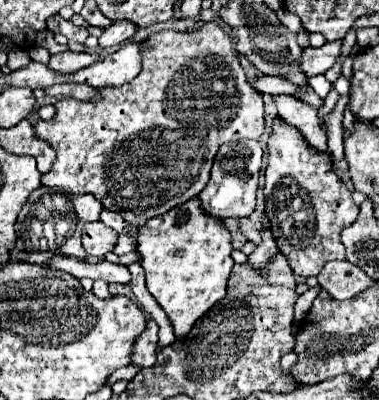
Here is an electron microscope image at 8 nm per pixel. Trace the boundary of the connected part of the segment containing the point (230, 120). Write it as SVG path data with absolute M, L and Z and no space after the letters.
M204 23L202 29L192 33L152 33L142 43L142 51L144 71L130 83L102 89L98 101L60 99L56 103L56 119L38 121L34 125L36 135L48 141L56 151L56 161L52 169L42 175L42 185L58 187L70 195L90 193L98 197L98 201L110 195L122 217L136 227L196 197L210 177L214 155L222 143L258 139L264 131L262 95L248 83L232 39L218 23Z

